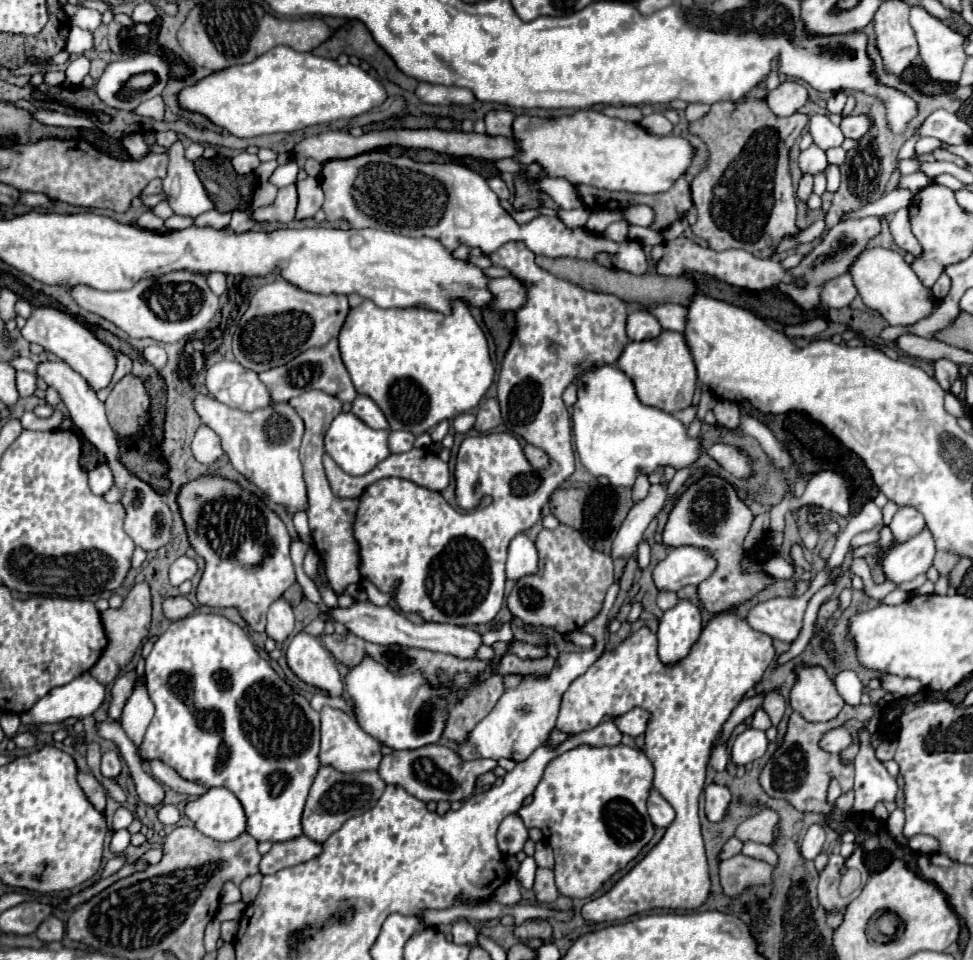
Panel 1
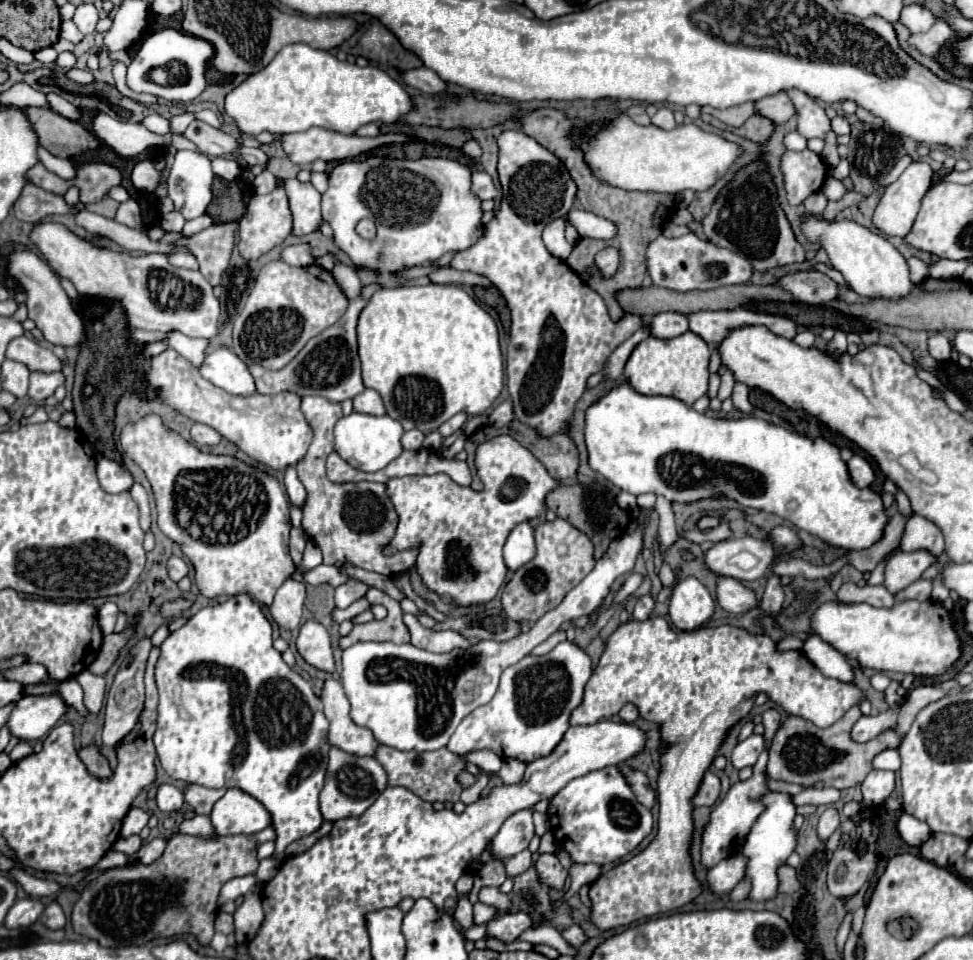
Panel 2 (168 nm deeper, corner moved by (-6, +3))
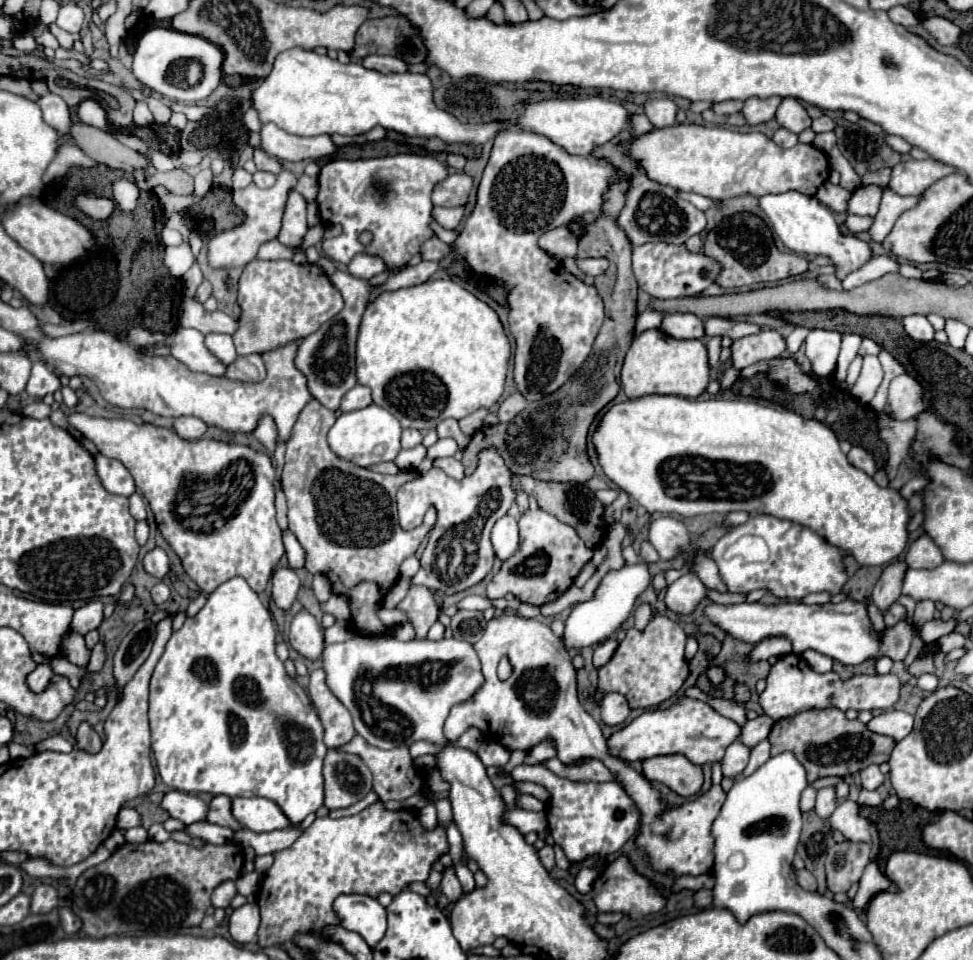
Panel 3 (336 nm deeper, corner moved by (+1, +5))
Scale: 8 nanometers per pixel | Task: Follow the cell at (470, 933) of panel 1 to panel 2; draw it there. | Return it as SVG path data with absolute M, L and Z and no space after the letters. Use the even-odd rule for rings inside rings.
M468 897L458 899L458 905L454 909L454 917L460 921L460 925L464 929L474 927L474 911L472 911L472 903L468 901Z

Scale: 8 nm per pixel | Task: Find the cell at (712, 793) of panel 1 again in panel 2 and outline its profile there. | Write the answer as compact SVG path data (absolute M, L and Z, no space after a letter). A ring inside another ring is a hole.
M706 771L704 779L702 779L702 785L698 789L698 795L694 797L694 805L714 805L720 797L720 779L712 773L712 771Z

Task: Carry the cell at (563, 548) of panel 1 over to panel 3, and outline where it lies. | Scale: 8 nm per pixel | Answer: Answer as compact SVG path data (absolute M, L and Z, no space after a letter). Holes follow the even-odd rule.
M529 509L519 519L519 537L521 545L515 555L503 561L499 573L487 583L487 597L497 599L505 597L505 593L513 593L523 603L545 605L555 601L561 593L565 593L573 579L579 575L581 567L593 557L593 549L585 547L573 527L557 521L553 515L543 509Z

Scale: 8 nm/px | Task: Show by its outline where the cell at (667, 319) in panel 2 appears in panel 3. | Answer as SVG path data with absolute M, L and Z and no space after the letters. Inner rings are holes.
M669 313L663 319L661 331L675 339L703 339L703 321L691 313Z

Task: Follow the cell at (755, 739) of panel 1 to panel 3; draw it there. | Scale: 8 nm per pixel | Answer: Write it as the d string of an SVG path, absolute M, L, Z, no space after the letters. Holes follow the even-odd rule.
M735 741L727 747L725 757L721 761L721 769L723 769L723 777L737 777L743 773L743 769L747 767L749 761L749 749L741 743Z

